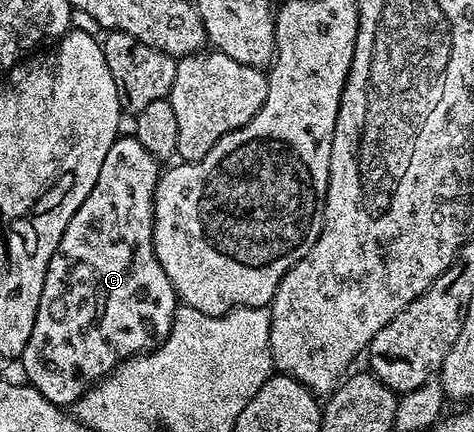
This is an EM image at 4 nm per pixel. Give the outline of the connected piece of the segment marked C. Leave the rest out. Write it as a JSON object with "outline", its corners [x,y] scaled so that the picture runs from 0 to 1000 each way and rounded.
{"outline":[[[249,317],[226,345],[226,373],[217,373],[217,391],[209,391],[209,419],[200,419],[200,438],[184,447],[184,465],[167,475],[158,502],[133,530],[133,549],[120,569],[120,583],[108,595],[99,613],[99,641],[91,650],[91,688],[86,711],[78,718],[78,741],[74,762],[65,762],[65,789],[57,789],[57,808],[49,808],[40,847],[53,856],[51,875],[63,896],[91,910],[99,928],[120,935],[122,942],[137,947],[148,938],[160,935],[162,926],[196,894],[209,877],[232,868],[247,852],[247,843],[259,831],[272,831],[278,822],[300,819],[342,794],[352,780],[352,771],[365,750],[365,736],[378,708],[373,671],[361,660],[344,613],[327,595],[327,567],[323,565],[323,449],[331,435],[331,410],[335,403],[335,373],[285,317]]]}

